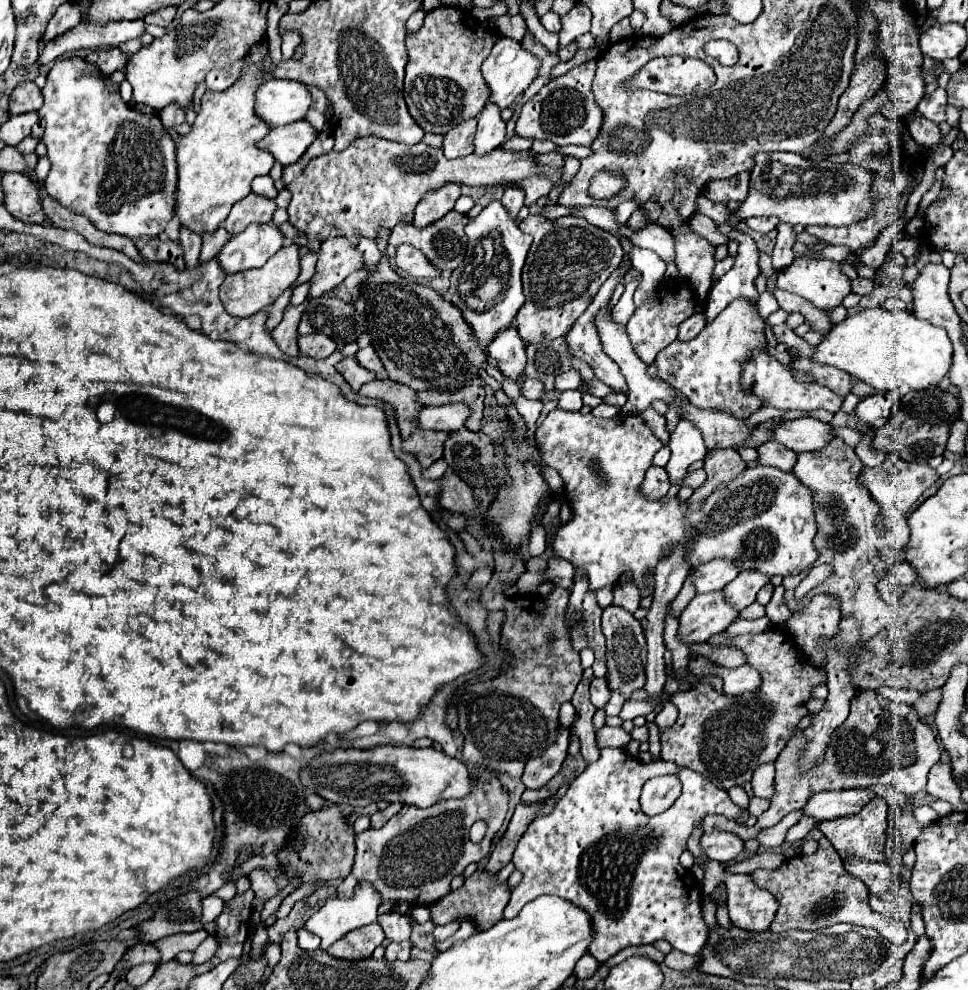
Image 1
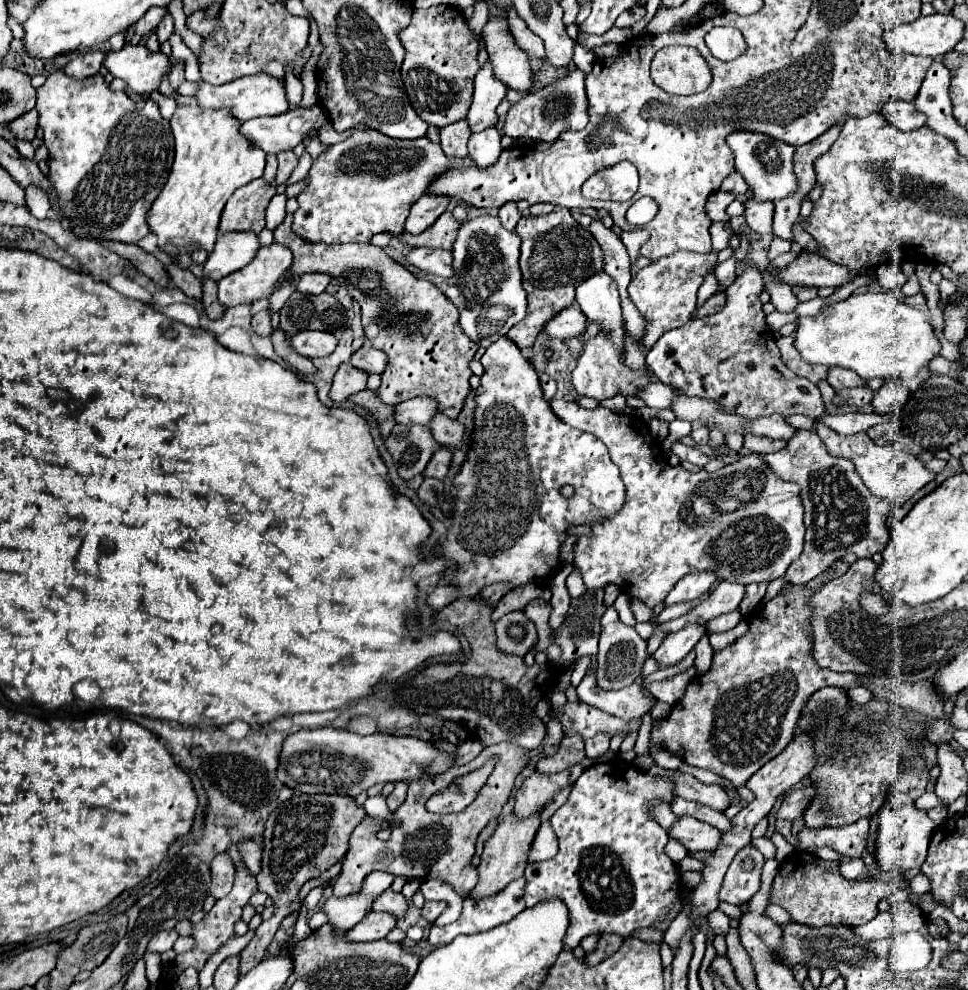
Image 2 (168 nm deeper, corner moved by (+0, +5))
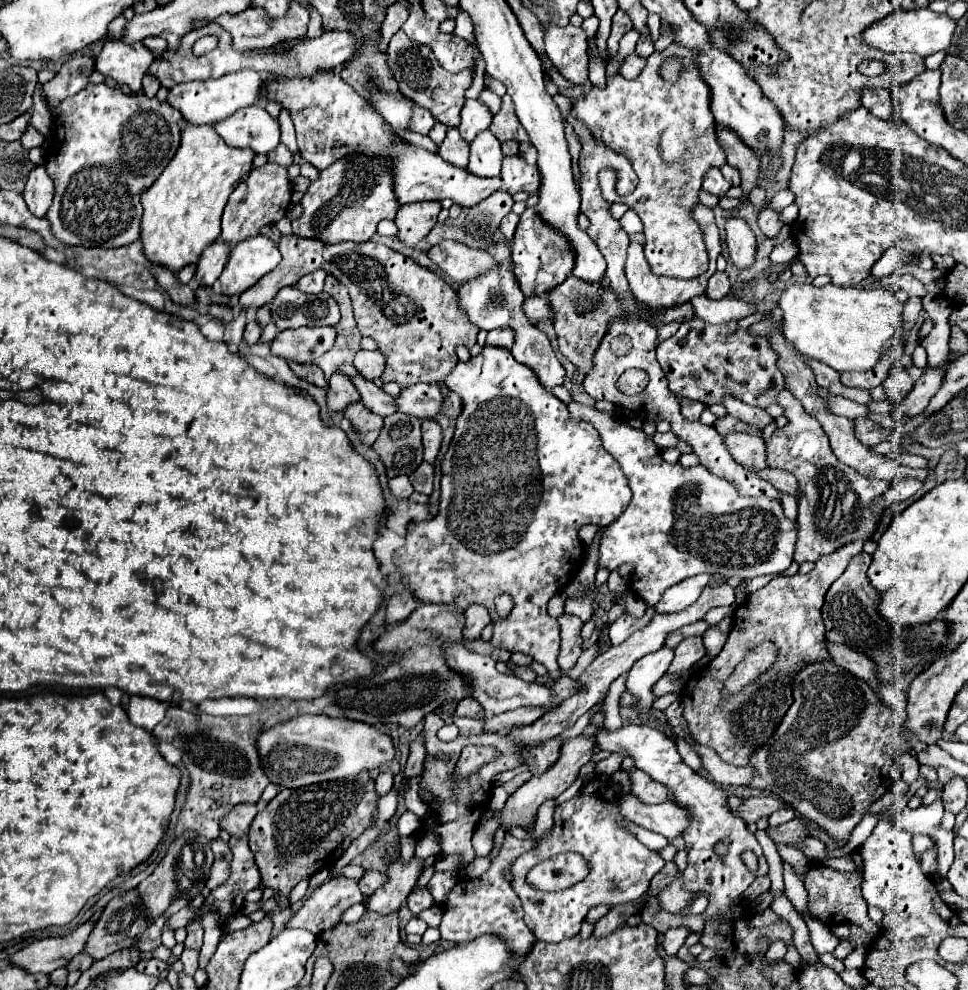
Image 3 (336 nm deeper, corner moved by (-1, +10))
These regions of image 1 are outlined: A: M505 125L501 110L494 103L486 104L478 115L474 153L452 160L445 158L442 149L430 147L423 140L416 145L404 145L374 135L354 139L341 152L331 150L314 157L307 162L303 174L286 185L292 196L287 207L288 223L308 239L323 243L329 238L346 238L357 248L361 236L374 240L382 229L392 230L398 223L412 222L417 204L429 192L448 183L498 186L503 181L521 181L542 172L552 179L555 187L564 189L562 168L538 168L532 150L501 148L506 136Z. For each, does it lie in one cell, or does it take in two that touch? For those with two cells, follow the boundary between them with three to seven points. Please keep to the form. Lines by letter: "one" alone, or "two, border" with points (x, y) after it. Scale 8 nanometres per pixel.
A: two, border (500, 148), (494, 148), (483, 155), (476, 154), (474, 151)

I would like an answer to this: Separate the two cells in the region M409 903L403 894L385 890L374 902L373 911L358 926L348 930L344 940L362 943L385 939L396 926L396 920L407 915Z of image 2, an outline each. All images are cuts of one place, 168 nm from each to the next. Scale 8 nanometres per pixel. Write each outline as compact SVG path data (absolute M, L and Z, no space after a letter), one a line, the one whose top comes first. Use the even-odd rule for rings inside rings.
M387 889L374 902L373 912L392 914L392 917L399 920L407 915L409 903L403 894Z
M371 912L358 926L351 928L344 935L347 942L374 942L387 937L396 926L396 918L392 914Z

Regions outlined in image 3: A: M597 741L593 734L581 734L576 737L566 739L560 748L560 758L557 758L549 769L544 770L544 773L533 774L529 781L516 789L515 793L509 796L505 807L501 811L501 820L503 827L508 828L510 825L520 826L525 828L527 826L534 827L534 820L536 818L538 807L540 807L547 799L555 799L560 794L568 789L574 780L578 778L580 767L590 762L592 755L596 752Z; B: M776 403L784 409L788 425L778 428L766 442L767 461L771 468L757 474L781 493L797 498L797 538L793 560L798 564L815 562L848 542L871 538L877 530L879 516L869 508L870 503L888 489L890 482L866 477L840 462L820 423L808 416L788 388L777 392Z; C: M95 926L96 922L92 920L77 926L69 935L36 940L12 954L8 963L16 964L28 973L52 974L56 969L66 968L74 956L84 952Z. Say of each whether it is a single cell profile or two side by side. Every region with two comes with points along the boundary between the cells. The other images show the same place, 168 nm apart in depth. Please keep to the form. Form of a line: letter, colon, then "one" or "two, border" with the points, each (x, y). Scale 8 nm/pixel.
A: one
B: two, border (771, 468), (785, 469), (794, 477), (798, 484), (797, 497)
C: one

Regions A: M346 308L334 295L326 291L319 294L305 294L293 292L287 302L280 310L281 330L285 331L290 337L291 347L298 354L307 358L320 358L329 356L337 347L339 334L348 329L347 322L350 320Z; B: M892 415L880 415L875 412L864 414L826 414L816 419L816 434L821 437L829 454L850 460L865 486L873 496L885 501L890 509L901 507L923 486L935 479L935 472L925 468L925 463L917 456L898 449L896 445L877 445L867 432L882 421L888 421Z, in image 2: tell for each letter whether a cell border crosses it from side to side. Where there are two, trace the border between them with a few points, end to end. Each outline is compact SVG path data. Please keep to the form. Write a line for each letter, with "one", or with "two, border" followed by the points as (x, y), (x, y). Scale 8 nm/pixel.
A: two, border (336, 335), (329, 331), (302, 329), (290, 337)
B: two, border (816, 421), (821, 421), (830, 429), (844, 435), (856, 432), (866, 433)

